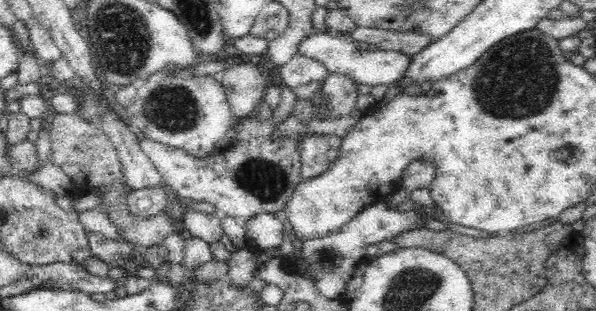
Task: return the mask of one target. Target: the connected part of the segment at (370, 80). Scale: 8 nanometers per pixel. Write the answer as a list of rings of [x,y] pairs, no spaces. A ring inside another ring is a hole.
[[[313,33],[303,39],[298,46],[298,53],[318,60],[321,64],[325,65],[325,69],[329,73],[335,73],[351,78],[357,85],[363,84],[370,87],[377,85],[393,86],[397,84],[409,64],[411,64],[411,56],[407,56],[402,51],[381,50],[376,51],[366,49],[357,50],[353,42],[348,38],[337,37],[327,33]]]

